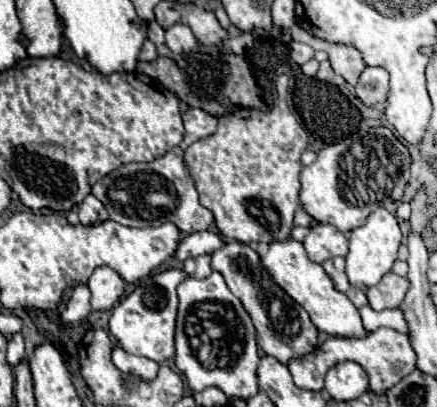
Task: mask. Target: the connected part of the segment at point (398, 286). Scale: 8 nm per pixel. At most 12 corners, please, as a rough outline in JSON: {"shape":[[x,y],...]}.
{"shape":[[388,272],[366,290],[374,310],[398,308],[408,278]]}

